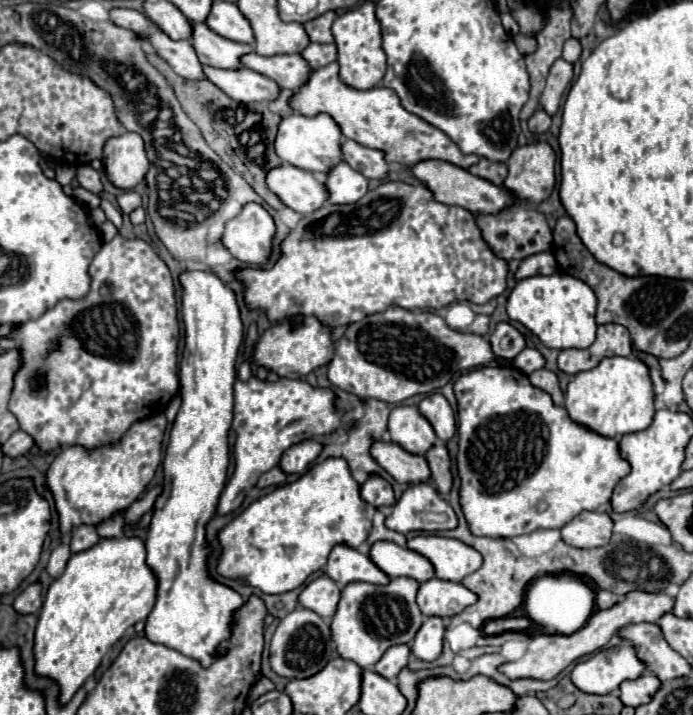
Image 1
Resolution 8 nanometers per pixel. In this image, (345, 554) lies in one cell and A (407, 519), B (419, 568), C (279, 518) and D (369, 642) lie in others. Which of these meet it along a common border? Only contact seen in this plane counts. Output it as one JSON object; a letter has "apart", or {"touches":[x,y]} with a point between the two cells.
{"A":"apart","B":{"touches":[378,566]},"C":{"touches":[336,546]},"D":{"touches":[366,582]}}

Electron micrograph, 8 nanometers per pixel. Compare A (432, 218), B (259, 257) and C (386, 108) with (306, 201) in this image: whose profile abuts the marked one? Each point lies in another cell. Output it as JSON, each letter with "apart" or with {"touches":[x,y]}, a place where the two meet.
{"A":{"touches":[314,210]},"B":"apart","C":"apart"}

